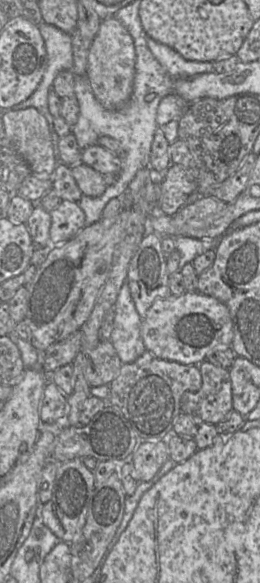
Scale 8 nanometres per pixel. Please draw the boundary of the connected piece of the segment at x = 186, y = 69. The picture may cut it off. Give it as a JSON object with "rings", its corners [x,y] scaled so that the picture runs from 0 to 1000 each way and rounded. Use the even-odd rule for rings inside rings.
{"rings":[[[569,62],[562,67],[565,79],[592,98],[673,134],[735,132],[777,125],[823,123],[815,106],[719,103],[654,79]]]}

